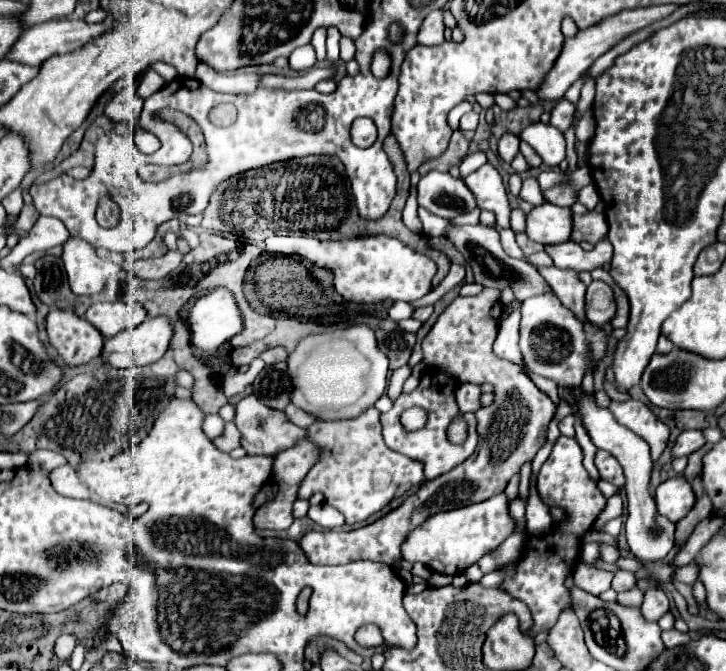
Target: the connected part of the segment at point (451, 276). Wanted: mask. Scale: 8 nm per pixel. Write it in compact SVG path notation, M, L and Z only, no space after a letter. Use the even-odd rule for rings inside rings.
M452 264L450 272L448 272L448 276L442 280L442 284L440 284L438 288L434 288L428 296L424 296L424 300L413 301L411 305L414 306L414 308L420 308L434 304L434 302L440 300L448 290L452 290L452 288L458 286L458 284L462 284L462 280L464 280L464 266L460 266L460 264Z

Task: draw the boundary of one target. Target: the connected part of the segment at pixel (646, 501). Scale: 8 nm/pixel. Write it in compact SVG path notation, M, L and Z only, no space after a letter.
M580 386L572 388L574 400L576 400L576 412L582 418L582 426L586 428L588 436L596 444L596 448L608 450L624 468L626 476L626 496L628 496L628 520L626 520L626 538L632 554L642 562L656 562L666 558L666 554L674 546L674 530L676 524L670 522L666 516L662 516L656 510L654 496L650 494L650 474L652 474L652 458L650 458L650 446L632 430L616 422L614 414L608 408L600 408L596 404L594 394L586 394Z

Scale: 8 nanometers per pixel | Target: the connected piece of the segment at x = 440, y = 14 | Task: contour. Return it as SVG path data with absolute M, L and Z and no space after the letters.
M434 10L420 28L418 44L424 44L424 46L442 44L442 34L444 34L444 10Z

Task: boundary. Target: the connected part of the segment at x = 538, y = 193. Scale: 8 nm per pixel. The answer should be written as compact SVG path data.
M526 178L522 182L522 192L520 192L520 198L532 206L540 206L544 204L544 196L542 196L542 190L538 186L538 180L536 178Z

